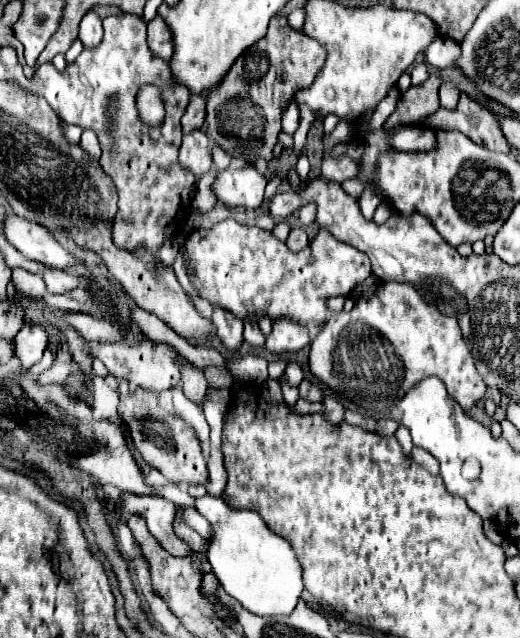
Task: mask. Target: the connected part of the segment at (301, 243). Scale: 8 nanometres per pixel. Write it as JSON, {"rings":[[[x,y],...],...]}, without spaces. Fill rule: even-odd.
{"rings":[[[296,214],[290,216],[290,218],[288,218],[288,224],[292,226],[292,230],[290,230],[288,238],[286,238],[286,246],[288,246],[290,250],[302,250],[302,248],[306,248],[306,246],[308,246],[308,236],[306,236],[306,232],[300,228],[302,224],[300,224],[298,216],[296,216]]]}

